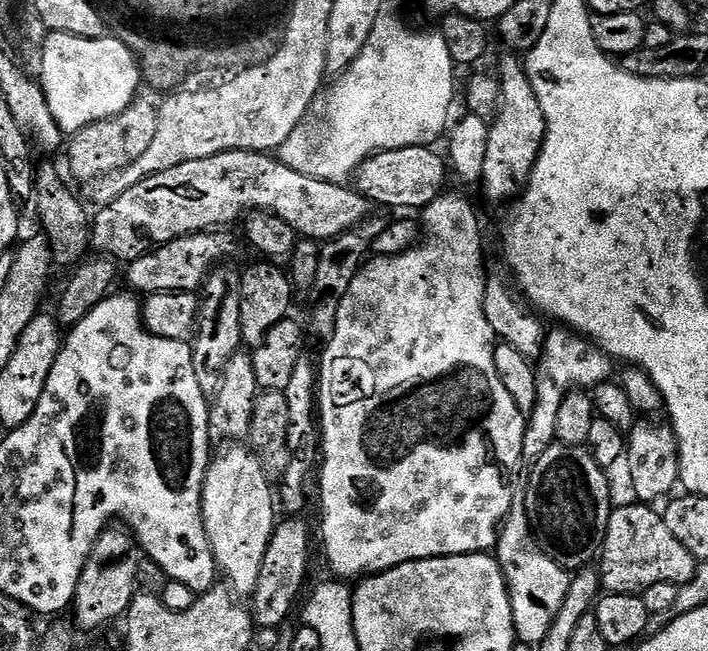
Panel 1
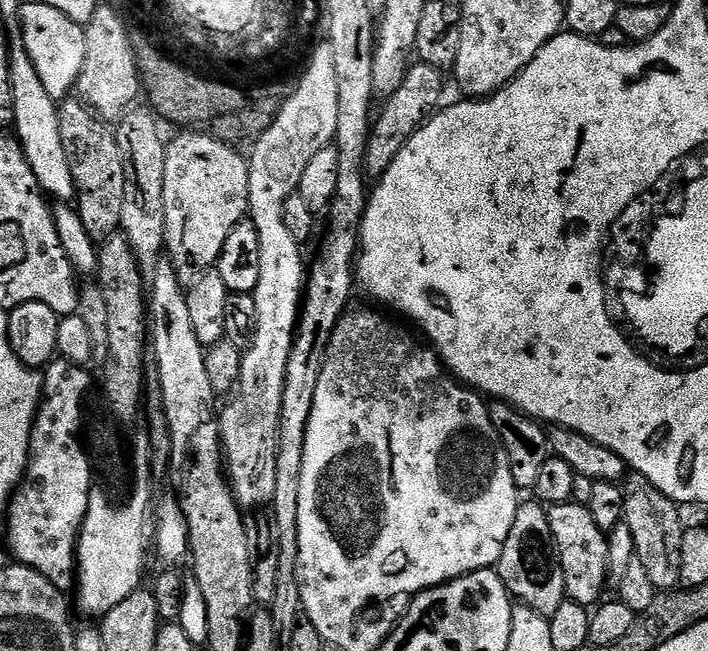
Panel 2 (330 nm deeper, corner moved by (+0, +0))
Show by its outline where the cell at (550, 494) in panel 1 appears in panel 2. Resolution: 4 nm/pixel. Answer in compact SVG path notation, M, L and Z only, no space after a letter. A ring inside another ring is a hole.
M521 503L520 509L514 514L514 526L510 526L510 534L494 568L500 573L508 593L519 603L529 604L538 614L551 618L554 610L558 610L566 598L566 578L562 574L560 557L556 554L556 543L552 541L545 505L531 503Z

